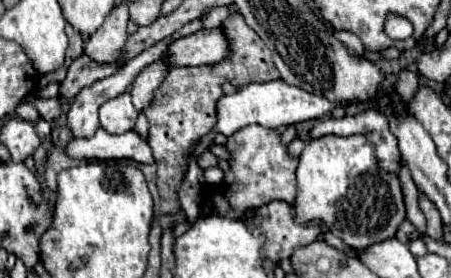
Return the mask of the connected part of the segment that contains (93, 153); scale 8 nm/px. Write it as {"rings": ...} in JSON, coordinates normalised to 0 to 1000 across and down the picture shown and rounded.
{"rings":[[[228,460],[211,475],[206,496],[162,496],[149,525],[149,554],[171,576],[242,576],[242,568],[290,568],[317,590],[339,590],[339,554],[322,496],[299,468],[277,482],[242,482]]]}

